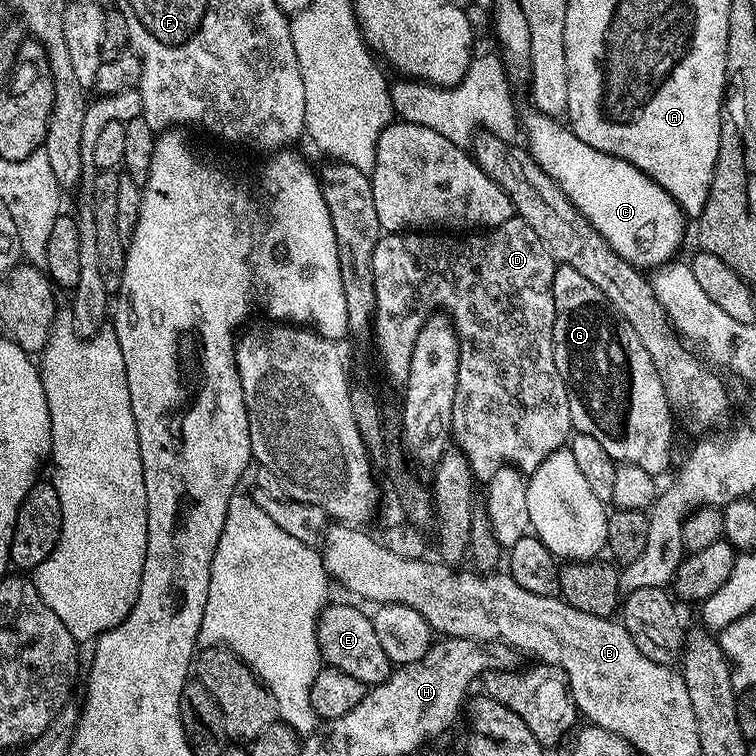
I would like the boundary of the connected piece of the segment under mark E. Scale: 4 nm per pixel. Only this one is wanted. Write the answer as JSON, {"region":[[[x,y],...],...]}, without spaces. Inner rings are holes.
{"region":[[[328,602],[321,607],[316,617],[316,641],[320,647],[320,659],[327,667],[342,670],[366,686],[381,684],[388,677],[390,661],[386,658],[386,650],[382,650],[378,642],[378,634],[374,634],[369,613],[359,612],[355,608],[357,605],[352,604]]]}

